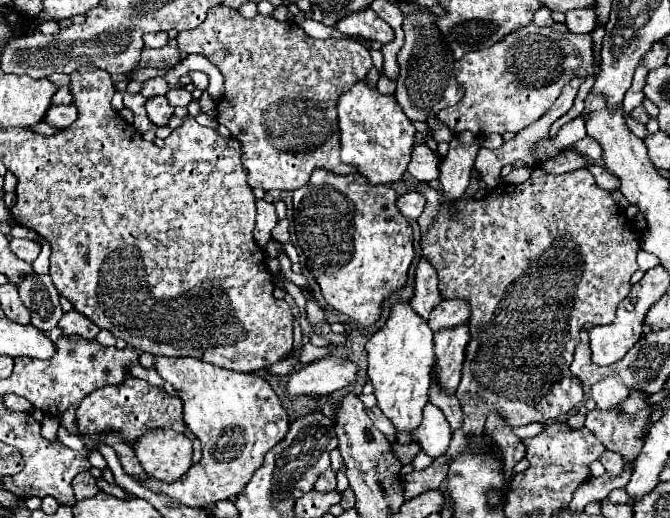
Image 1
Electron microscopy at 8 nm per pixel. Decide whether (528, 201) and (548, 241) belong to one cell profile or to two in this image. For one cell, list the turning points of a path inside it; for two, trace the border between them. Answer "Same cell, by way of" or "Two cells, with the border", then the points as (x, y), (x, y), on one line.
Same cell, by way of (528, 212), (545, 237)

